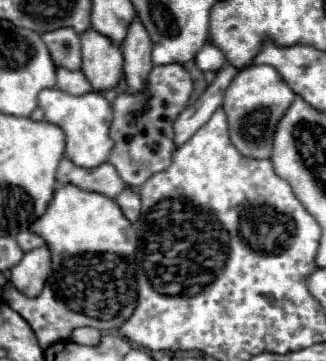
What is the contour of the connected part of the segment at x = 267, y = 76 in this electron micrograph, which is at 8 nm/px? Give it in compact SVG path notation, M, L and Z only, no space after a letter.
M252 65L238 71L224 93L224 105L222 105L228 117L228 131L234 147L244 157L270 159L278 121L284 117L294 99L296 99L294 91L284 83L284 79L274 67Z

